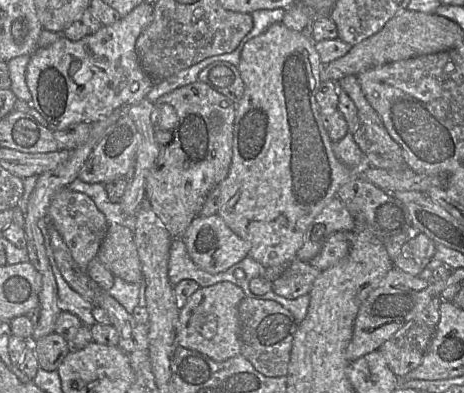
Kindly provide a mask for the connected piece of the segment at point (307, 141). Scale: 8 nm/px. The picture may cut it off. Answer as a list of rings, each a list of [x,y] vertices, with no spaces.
[[[282,22],[270,25],[263,33],[246,42],[237,69],[244,83],[244,94],[236,104],[232,160],[227,177],[219,184],[217,214],[240,238],[250,244],[248,256],[265,268],[290,264],[303,246],[305,234],[316,216],[337,191],[347,182],[360,178],[385,192],[418,191],[426,193],[432,187],[446,188],[446,175],[425,175],[405,166],[400,171],[374,168],[351,170],[335,156],[333,144],[325,130],[316,93],[321,84],[320,56],[310,37],[291,30]]]

